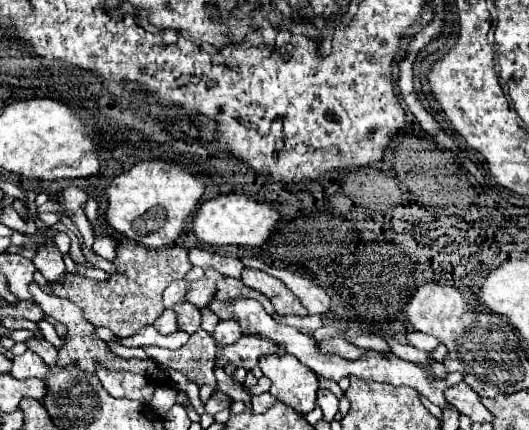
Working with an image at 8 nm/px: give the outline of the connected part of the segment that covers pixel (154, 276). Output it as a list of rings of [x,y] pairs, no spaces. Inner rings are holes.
[[[131,242],[117,244],[115,264],[119,272],[111,274],[107,282],[97,282],[79,274],[65,274],[65,282],[55,282],[53,292],[55,296],[67,298],[73,304],[77,304],[91,324],[105,326],[119,338],[133,336],[139,328],[153,324],[163,312],[163,302],[161,302],[163,290],[173,280],[185,278],[185,274],[191,268],[185,248],[173,246],[173,248],[151,250]]]

